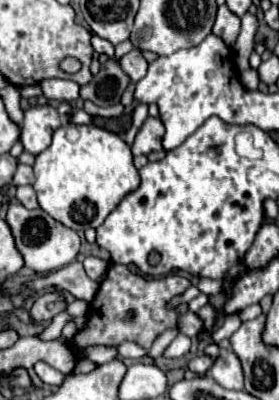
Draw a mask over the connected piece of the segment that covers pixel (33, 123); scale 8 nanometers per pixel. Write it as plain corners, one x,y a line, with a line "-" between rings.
49,104
33,106
25,112
25,120
21,124
21,144
25,152
37,156
51,144
53,132
61,126
61,116

